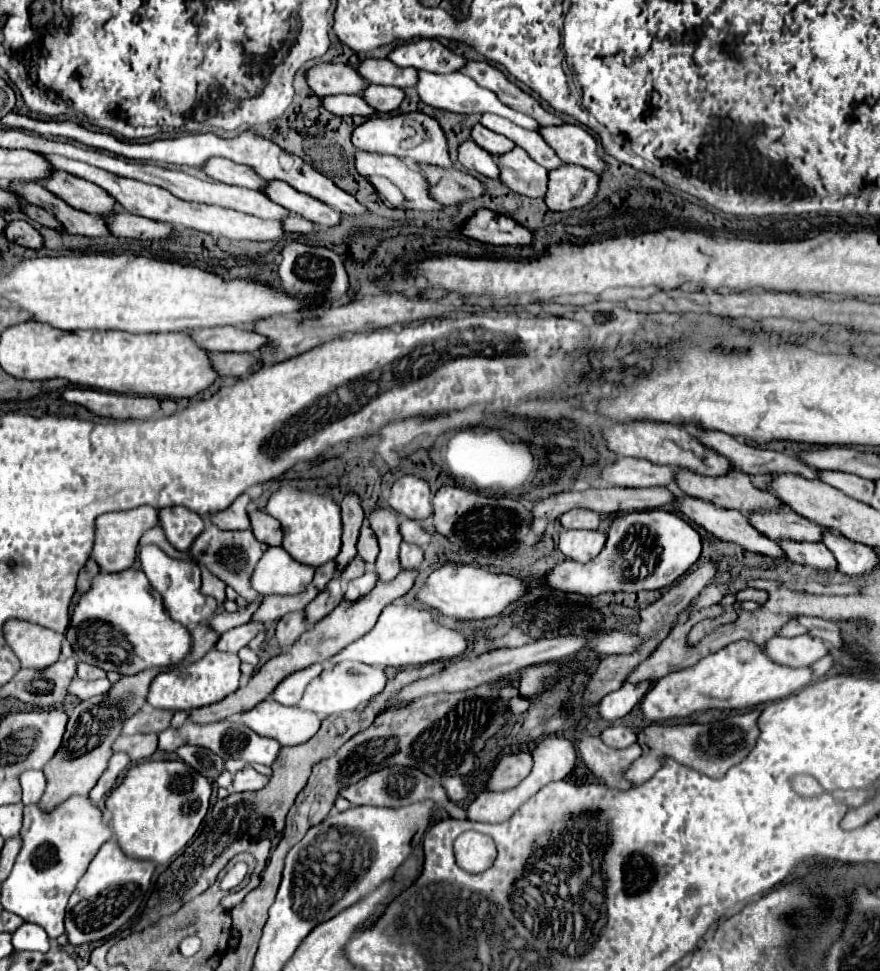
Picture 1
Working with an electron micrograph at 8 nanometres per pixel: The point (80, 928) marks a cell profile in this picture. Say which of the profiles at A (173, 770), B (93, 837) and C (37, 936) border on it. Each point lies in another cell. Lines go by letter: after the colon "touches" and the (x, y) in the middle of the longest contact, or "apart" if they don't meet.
A: touches (129, 856)
B: touches (77, 883)
C: apart

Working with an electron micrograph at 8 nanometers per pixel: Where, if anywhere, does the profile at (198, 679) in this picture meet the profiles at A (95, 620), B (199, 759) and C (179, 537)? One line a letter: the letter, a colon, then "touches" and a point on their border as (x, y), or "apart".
A: touches (171, 667)
B: apart
C: apart

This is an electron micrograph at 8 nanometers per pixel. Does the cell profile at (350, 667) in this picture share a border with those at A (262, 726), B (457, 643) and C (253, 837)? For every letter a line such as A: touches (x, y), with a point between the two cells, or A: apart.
A: touches (310, 711)
B: touches (368, 664)
C: touches (359, 707)

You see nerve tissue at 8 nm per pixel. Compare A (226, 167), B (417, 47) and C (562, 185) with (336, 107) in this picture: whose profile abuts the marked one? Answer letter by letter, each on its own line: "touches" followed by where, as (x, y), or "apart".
A: apart
B: apart
C: apart

